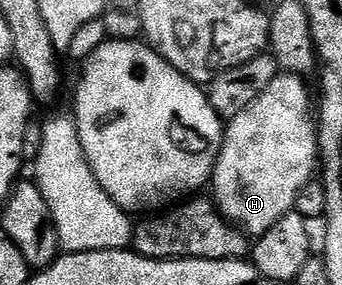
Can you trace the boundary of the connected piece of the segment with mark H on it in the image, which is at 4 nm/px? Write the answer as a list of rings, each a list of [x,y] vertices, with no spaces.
[[[280,72],[276,76],[276,80],[272,80],[272,84],[268,84],[268,88],[264,88],[264,92],[260,92],[258,99],[252,104],[248,104],[248,108],[244,108],[244,112],[240,112],[240,116],[229,119],[222,135],[222,147],[214,165],[214,177],[212,179],[214,194],[212,193],[212,201],[217,206],[219,214],[227,222],[237,226],[239,230],[247,235],[257,236],[268,232],[268,228],[272,228],[272,224],[276,224],[276,220],[280,220],[285,214],[291,213],[294,210],[294,201],[300,192],[300,188],[304,188],[304,184],[308,184],[315,177],[316,167],[320,162],[318,156],[318,128],[316,125],[316,114],[312,109],[312,98],[310,102],[310,90],[302,82],[305,81],[297,74]]]

